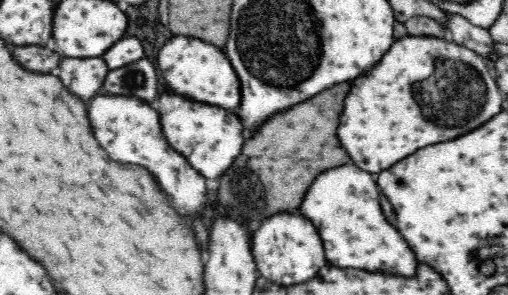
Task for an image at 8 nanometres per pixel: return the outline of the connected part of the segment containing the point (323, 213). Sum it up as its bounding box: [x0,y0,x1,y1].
[299,165,418,278]

